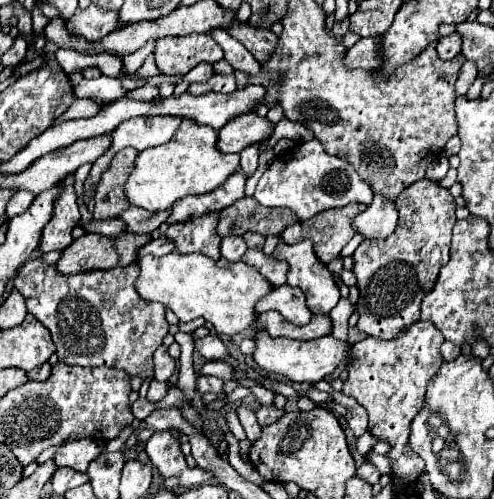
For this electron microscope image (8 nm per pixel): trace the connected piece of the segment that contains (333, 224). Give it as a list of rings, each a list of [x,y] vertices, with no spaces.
[[[354,203],[342,209],[328,209],[326,213],[318,213],[318,217],[312,217],[308,221],[296,221],[294,225],[286,227],[286,231],[282,233],[282,241],[298,243],[302,239],[312,239],[318,259],[328,265],[356,235],[352,221],[364,209],[366,205]]]

